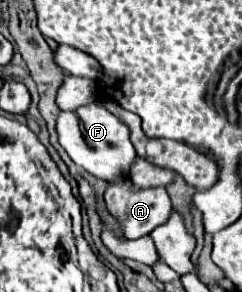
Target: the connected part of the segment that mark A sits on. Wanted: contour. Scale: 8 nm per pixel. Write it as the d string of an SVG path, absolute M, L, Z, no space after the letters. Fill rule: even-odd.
M129 179L113 181L103 197L105 197L107 209L111 211L111 215L115 215L119 219L119 223L121 223L123 233L125 233L127 239L139 239L139 237L151 233L157 225L161 225L161 223L167 221L169 211L171 211L171 201L169 201L169 195L167 195L165 187L137 191Z

